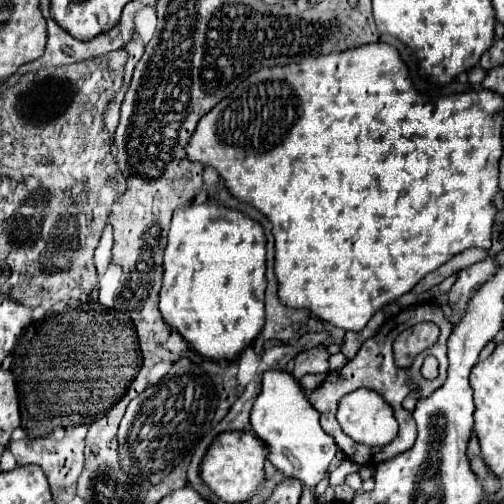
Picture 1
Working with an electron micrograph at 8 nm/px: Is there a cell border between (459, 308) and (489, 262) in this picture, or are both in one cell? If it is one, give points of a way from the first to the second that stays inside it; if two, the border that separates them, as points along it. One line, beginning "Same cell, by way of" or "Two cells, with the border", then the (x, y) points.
Same cell, by way of (465, 290)

